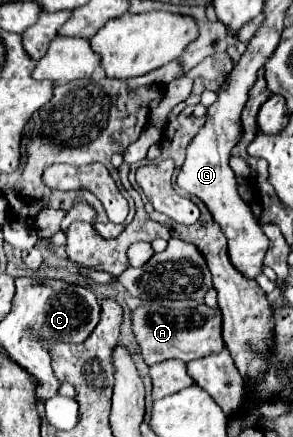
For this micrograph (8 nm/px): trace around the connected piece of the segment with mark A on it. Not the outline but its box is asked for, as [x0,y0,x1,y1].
[132,305,224,367]

